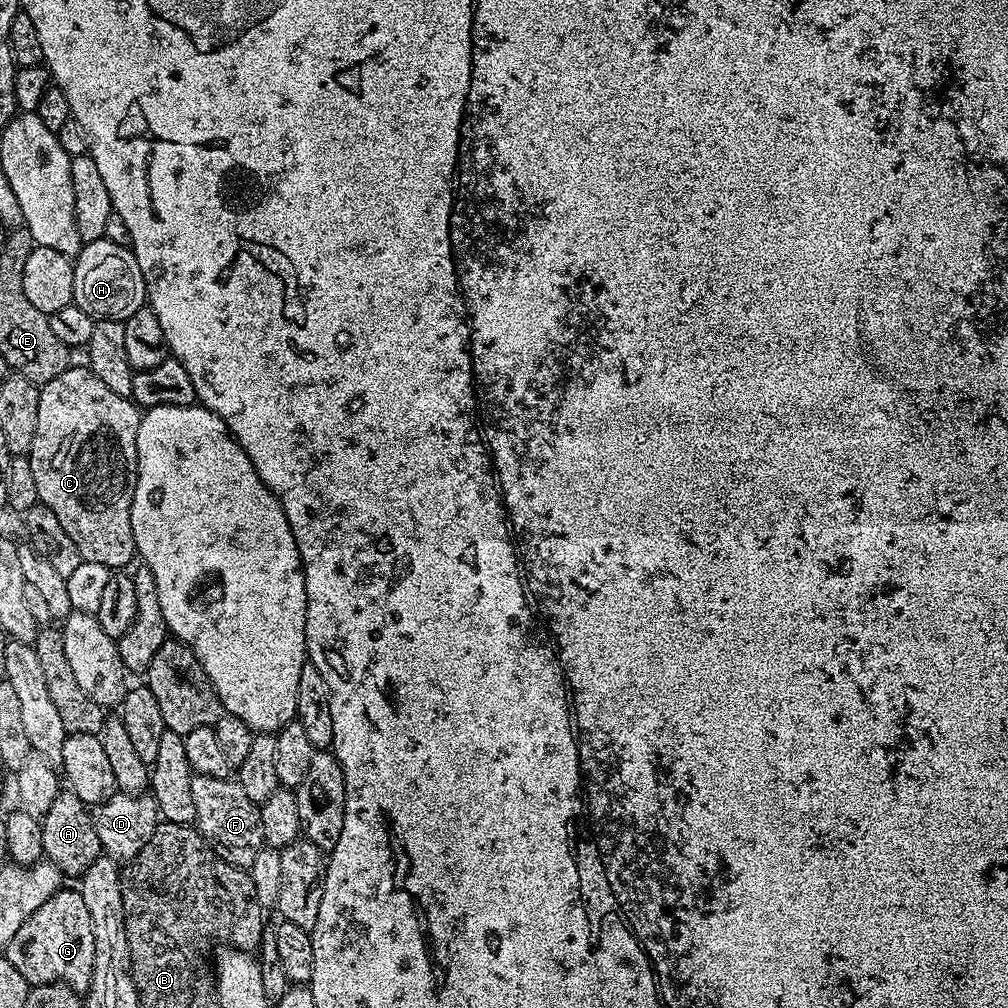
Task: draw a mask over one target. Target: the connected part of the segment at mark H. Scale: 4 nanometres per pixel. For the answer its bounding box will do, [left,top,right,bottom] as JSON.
[72,238,148,321]

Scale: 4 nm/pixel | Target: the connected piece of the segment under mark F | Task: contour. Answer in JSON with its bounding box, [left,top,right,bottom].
[190,775,265,869]

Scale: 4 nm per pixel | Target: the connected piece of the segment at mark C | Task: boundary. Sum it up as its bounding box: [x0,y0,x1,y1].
[27,367,141,570]

